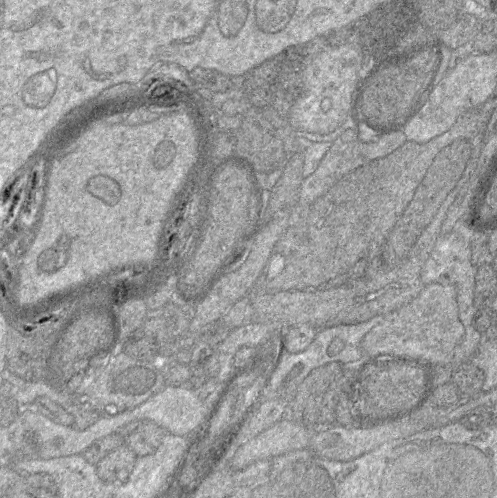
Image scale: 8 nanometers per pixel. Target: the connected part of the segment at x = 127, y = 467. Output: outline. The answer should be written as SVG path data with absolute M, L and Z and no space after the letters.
M125 444L97 464L97 473L106 482L128 481L136 460L137 454Z

